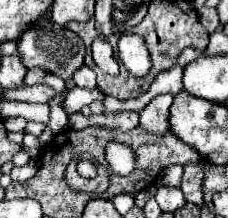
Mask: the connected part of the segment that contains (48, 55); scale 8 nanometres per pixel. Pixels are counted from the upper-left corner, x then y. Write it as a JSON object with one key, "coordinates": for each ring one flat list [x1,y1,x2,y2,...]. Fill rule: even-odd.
{"coordinates":[[50,16,36,20,28,30,24,30,18,38,18,54,26,68,42,68,50,74,60,76,62,80,70,80,72,74,84,64,84,42,80,36,70,34,64,26,54,26]]}

